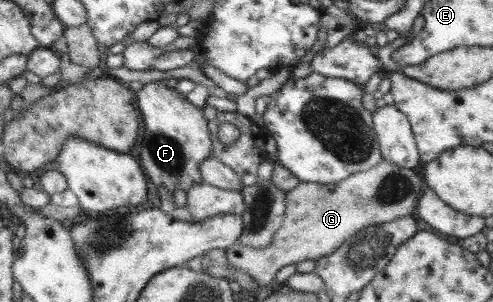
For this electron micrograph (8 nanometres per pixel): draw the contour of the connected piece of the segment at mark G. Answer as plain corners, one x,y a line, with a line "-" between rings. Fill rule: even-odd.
384,159
373,168
352,174
335,184
300,182
286,192
286,212
272,243
266,248
252,249
239,241
234,242
226,249
227,261
248,272
258,286
267,286
273,283
280,268
334,253
348,237
368,225
387,224
399,217
415,216
424,188
423,178
417,170
402,168

